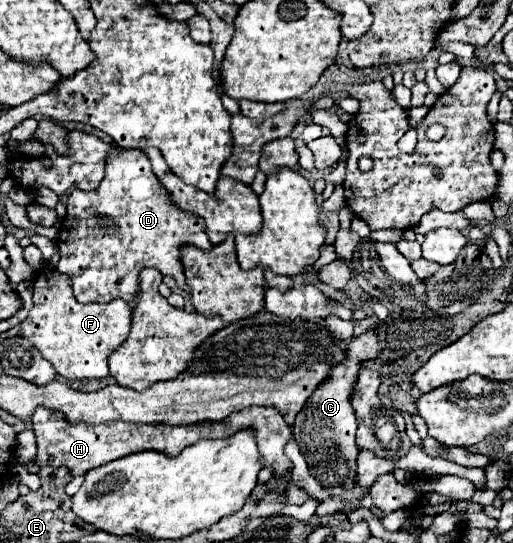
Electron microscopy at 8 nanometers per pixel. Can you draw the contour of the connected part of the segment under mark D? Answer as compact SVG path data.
M139 150L111 152L111 160L107 160L105 178L99 184L99 188L95 192L75 190L69 196L67 216L63 220L63 226L59 228L55 246L61 256L57 272L71 278L73 296L81 304L91 304L91 302L105 304L115 298L121 298L129 306L135 306L135 296L139 294L139 274L143 268L155 268L161 274L169 274L175 278L181 290L187 290L179 250L183 246L197 246L201 250L213 248L213 244L205 234L203 220L171 206L171 200L167 200L167 192L159 188L159 180L155 180L155 174L151 172L151 162Z

